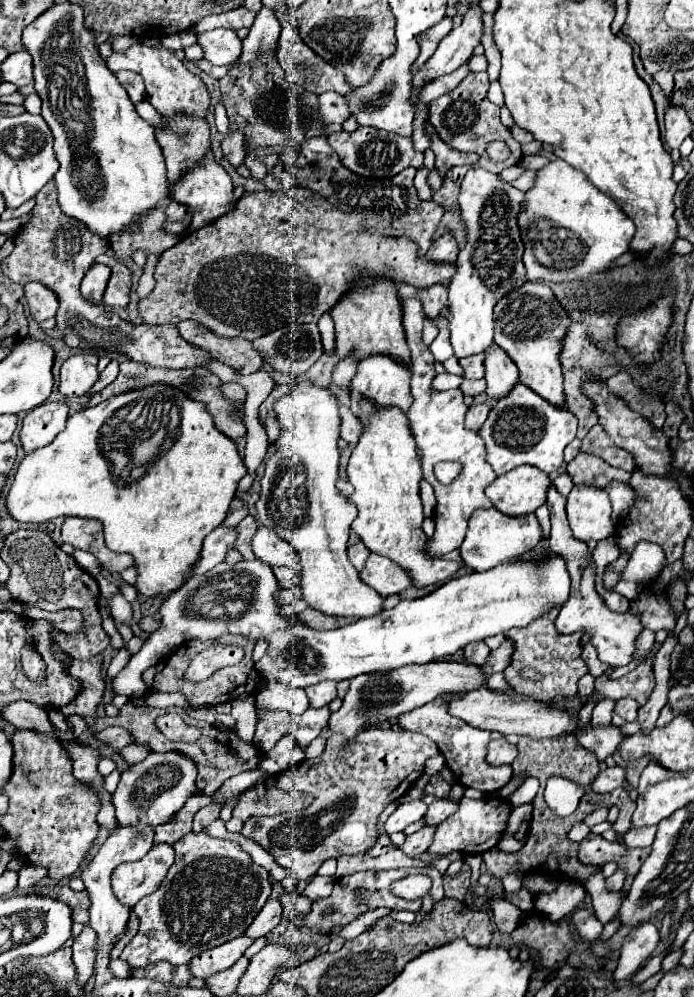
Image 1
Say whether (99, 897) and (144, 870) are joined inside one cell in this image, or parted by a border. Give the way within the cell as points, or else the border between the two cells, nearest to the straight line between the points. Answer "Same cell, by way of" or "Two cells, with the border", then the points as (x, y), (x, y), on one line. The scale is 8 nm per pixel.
Two cells, with the border (132, 910), (124, 906), (116, 898), (111, 885), (111, 875), (120, 864), (142, 860), (153, 846)

